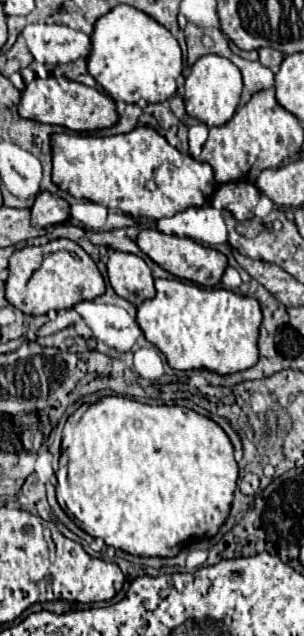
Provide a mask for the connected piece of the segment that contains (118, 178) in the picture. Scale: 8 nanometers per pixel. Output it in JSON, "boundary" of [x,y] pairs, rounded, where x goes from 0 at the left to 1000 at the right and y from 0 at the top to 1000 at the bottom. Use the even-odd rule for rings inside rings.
{"boundary":[[[447,200],[395,212],[263,212],[178,209],[171,231],[171,285],[250,313],[289,313],[355,329],[388,329],[441,344],[533,344],[625,325],[691,319],[711,285],[684,256],[658,256],[592,241],[500,200]],[[500,281],[520,297],[487,300],[474,288]]]}

